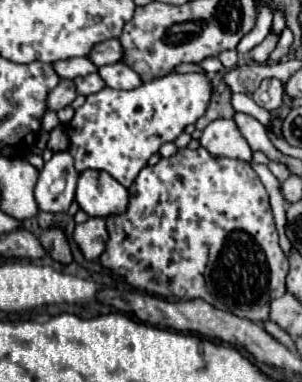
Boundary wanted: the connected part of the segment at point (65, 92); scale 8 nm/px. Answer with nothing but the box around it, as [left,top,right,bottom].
[47,79,75,111]

